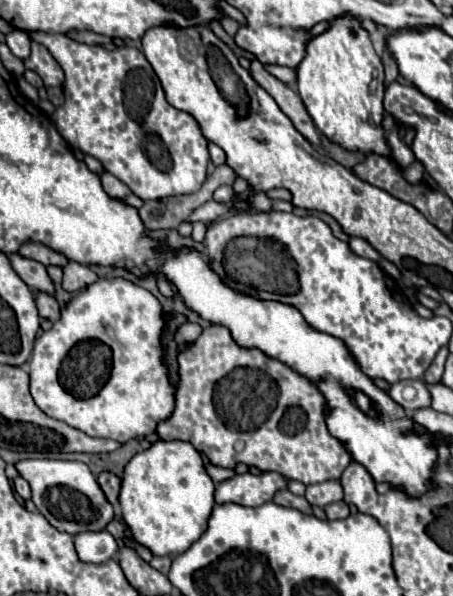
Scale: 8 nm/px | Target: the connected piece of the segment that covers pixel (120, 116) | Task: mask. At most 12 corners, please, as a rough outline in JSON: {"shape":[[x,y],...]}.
{"shape":[[33,32],[65,72],[51,118],[141,200],[210,162],[143,52]]}

